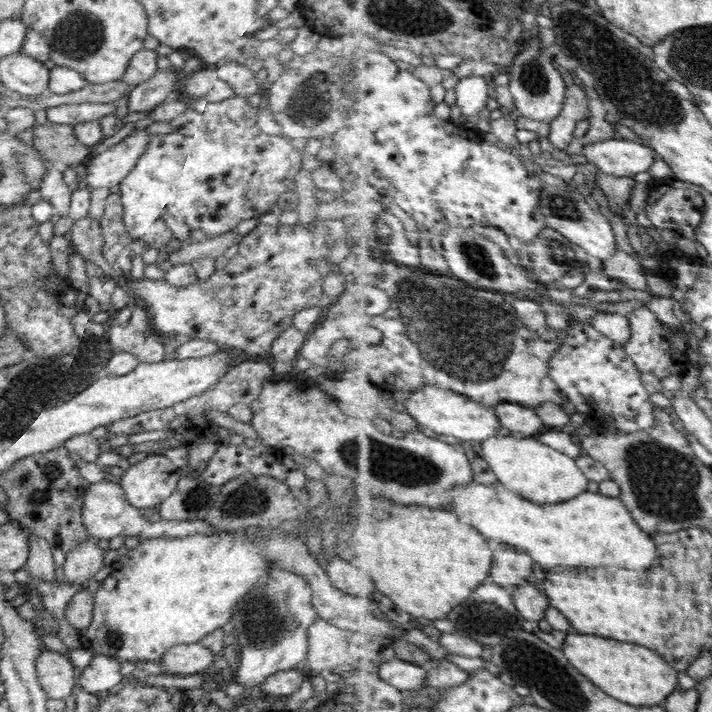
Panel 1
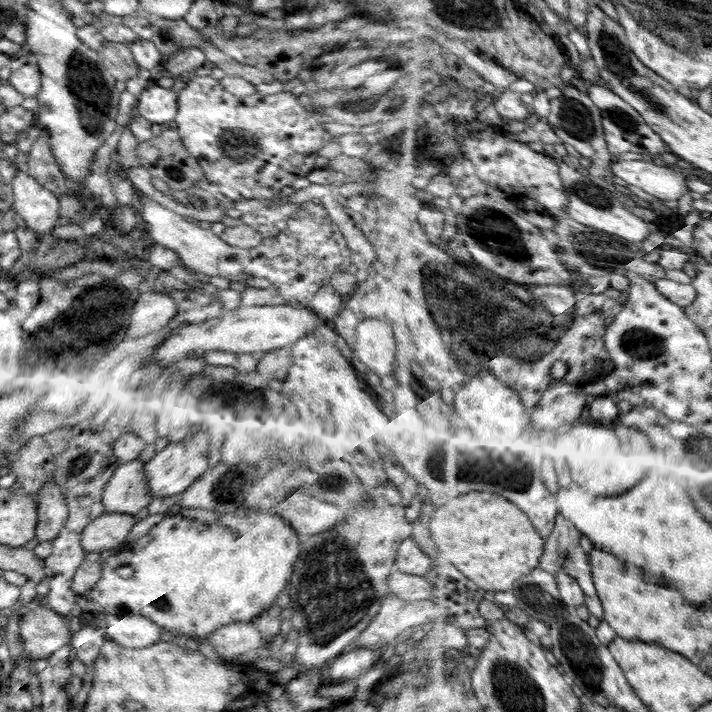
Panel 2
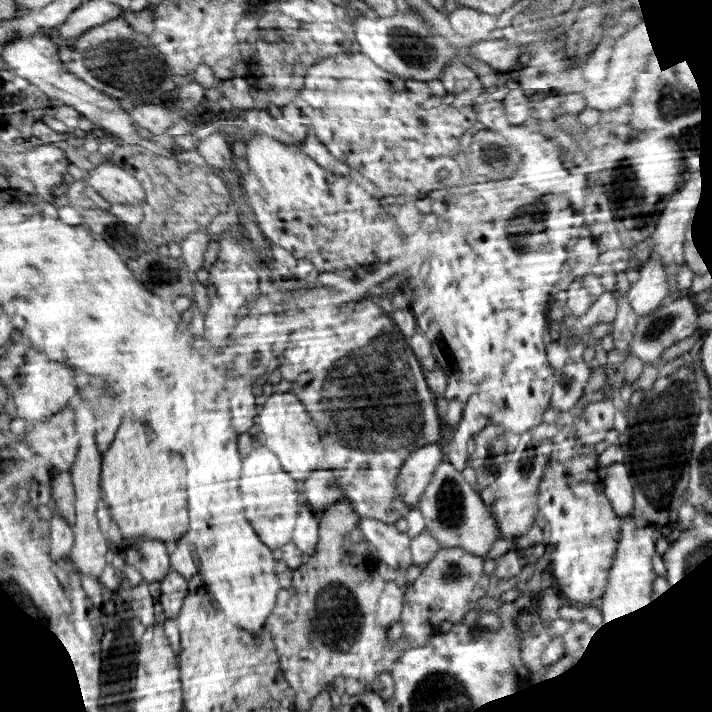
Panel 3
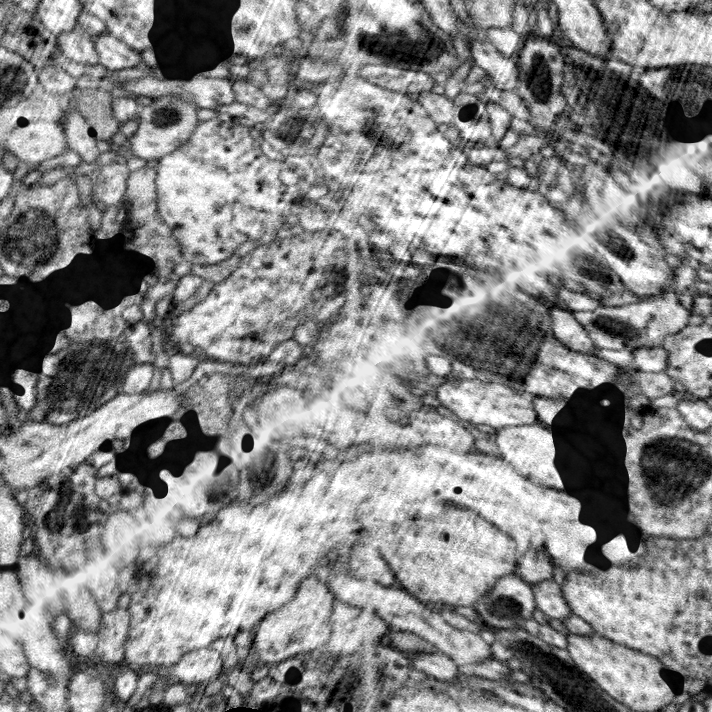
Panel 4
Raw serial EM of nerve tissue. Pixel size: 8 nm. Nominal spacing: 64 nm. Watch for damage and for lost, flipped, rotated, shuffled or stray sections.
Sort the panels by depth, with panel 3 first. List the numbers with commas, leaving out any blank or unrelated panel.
3, 4, 1, 2

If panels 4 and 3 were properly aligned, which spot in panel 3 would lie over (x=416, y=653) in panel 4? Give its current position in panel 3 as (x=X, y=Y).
(x=59, y=504)

